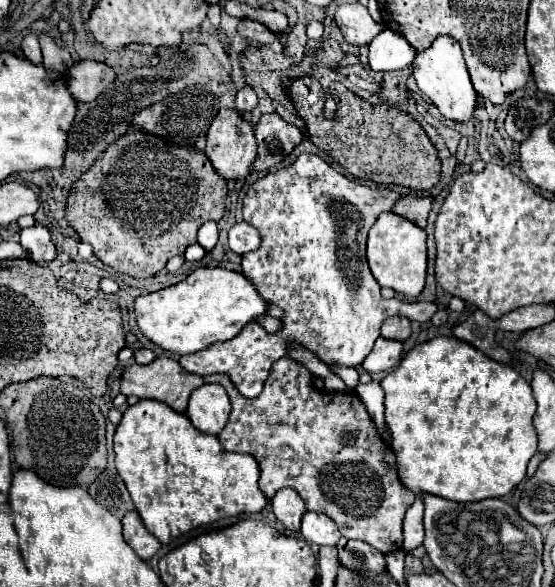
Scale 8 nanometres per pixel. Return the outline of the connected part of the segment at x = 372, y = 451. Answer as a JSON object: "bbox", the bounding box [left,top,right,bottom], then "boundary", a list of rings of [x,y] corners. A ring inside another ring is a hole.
{"bbox":[204,357,416,555],"boundary":[[[284,357],[272,365],[270,375],[264,383],[264,391],[256,399],[246,399],[238,393],[228,375],[222,373],[206,375],[204,381],[222,385],[232,401],[232,415],[224,431],[218,435],[218,441],[226,451],[248,453],[258,461],[260,465],[258,485],[266,499],[272,499],[278,489],[292,487],[294,491],[300,493],[308,511],[318,511],[332,517],[338,523],[338,529],[344,537],[366,541],[386,555],[396,553],[402,549],[404,513],[414,503],[416,495],[398,481],[394,453],[380,439],[358,395],[354,391],[350,393],[316,391],[312,387],[312,377],[314,375],[304,365],[296,363],[290,357]],[[358,503],[370,503],[370,507],[366,511],[358,511]]]}

